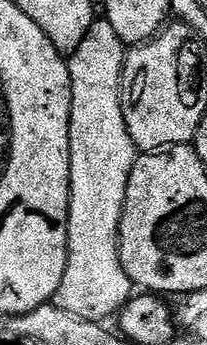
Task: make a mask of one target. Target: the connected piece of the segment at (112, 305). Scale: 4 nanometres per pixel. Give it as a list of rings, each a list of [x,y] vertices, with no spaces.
[[[96,20],[82,37],[77,50],[67,59],[72,85],[68,259],[66,272],[62,272],[62,284],[58,284],[58,292],[52,298],[51,305],[87,322],[103,323],[104,318],[115,319],[134,294],[132,281],[126,276],[120,259],[120,221],[130,172],[138,157],[136,145],[122,116],[120,77],[124,71],[125,57],[126,43],[120,39],[118,32],[114,32],[108,21]]]

